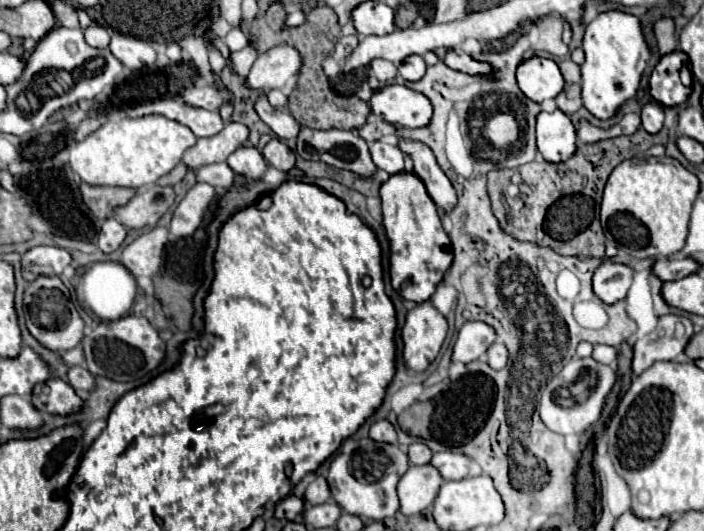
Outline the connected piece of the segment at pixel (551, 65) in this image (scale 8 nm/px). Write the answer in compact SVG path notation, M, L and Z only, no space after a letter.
M536 55L518 65L516 79L522 93L536 103L556 97L564 85L558 65L552 59L542 59Z

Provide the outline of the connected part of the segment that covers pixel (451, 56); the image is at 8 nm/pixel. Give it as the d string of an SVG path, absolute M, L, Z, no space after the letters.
M450 49L446 57L442 59L450 69L458 69L464 73L482 73L482 75L492 75L490 65L474 61L470 55L466 55L462 49Z

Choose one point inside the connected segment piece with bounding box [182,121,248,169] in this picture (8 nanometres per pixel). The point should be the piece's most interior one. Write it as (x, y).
(209, 150)

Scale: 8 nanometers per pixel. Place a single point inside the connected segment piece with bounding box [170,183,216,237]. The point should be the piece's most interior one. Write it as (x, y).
(187, 217)

